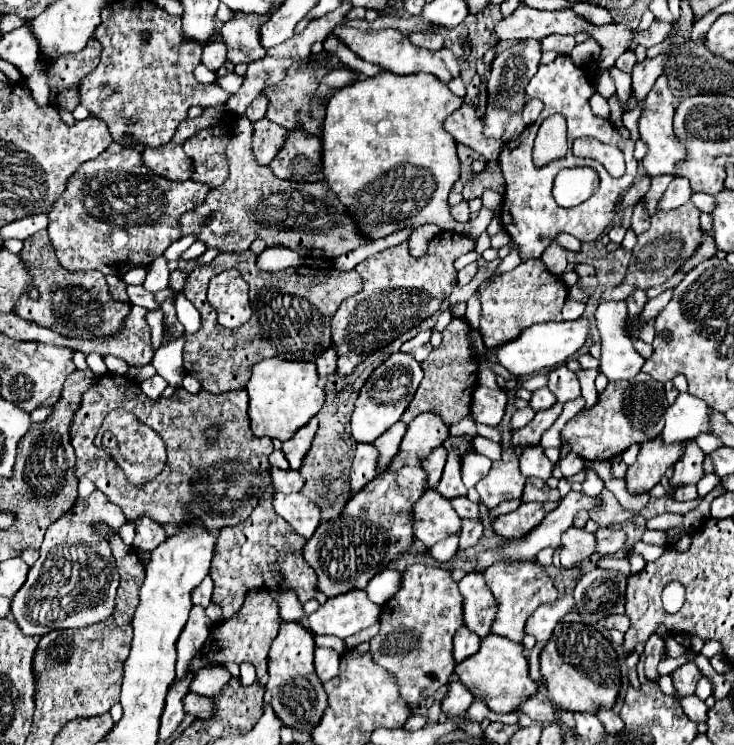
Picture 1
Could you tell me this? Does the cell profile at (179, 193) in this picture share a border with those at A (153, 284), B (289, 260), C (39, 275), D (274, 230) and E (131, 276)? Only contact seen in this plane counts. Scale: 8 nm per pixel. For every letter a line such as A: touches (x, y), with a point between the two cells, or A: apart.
A: touches (153, 260)
B: apart
C: touches (61, 263)
D: touches (190, 209)
E: touches (133, 268)

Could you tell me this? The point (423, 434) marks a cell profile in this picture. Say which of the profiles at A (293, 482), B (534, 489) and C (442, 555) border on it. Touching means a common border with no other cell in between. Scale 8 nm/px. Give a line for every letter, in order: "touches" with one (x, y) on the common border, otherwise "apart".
A: apart
B: apart
C: apart

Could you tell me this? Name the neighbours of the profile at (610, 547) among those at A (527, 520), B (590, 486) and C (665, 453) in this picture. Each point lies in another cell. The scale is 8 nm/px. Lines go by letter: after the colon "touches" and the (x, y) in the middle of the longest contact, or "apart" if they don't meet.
A: apart
B: apart
C: apart

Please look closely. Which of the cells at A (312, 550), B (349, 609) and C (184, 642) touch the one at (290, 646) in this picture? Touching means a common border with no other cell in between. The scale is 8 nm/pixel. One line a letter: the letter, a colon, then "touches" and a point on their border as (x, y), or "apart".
A: apart
B: touches (310, 629)
C: apart

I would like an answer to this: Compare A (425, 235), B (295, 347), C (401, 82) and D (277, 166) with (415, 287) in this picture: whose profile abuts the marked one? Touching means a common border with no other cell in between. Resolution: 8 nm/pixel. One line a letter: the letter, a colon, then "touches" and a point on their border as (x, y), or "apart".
A: touches (426, 247)
B: touches (342, 301)
C: touches (459, 233)
D: apart

